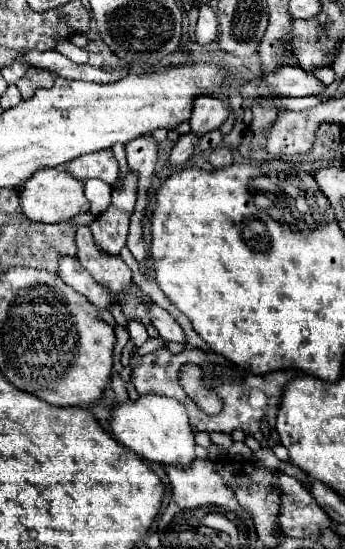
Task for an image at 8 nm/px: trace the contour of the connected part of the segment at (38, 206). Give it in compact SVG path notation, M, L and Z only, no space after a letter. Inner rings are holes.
M47 167L43 171L37 171L21 189L21 209L25 217L31 221L59 223L59 221L69 221L75 215L87 213L89 201L83 193L83 181L71 177L69 171L65 171L63 167L53 167L53 169Z

